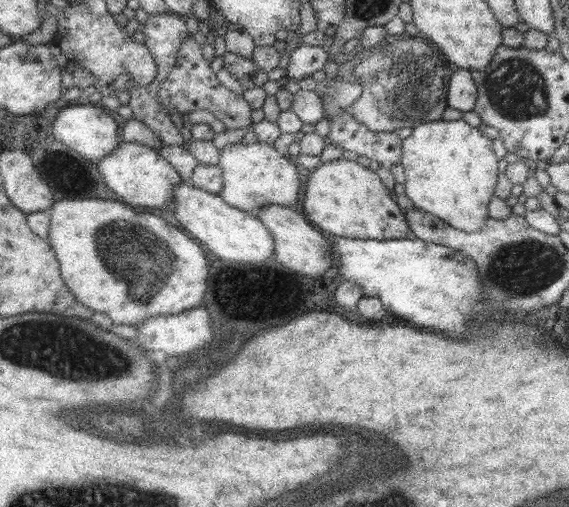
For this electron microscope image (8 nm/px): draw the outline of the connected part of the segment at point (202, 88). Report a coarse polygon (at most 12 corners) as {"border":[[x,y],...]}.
{"border":[[188,36],[157,89],[165,111],[207,110],[225,129],[251,107],[225,89]]}

